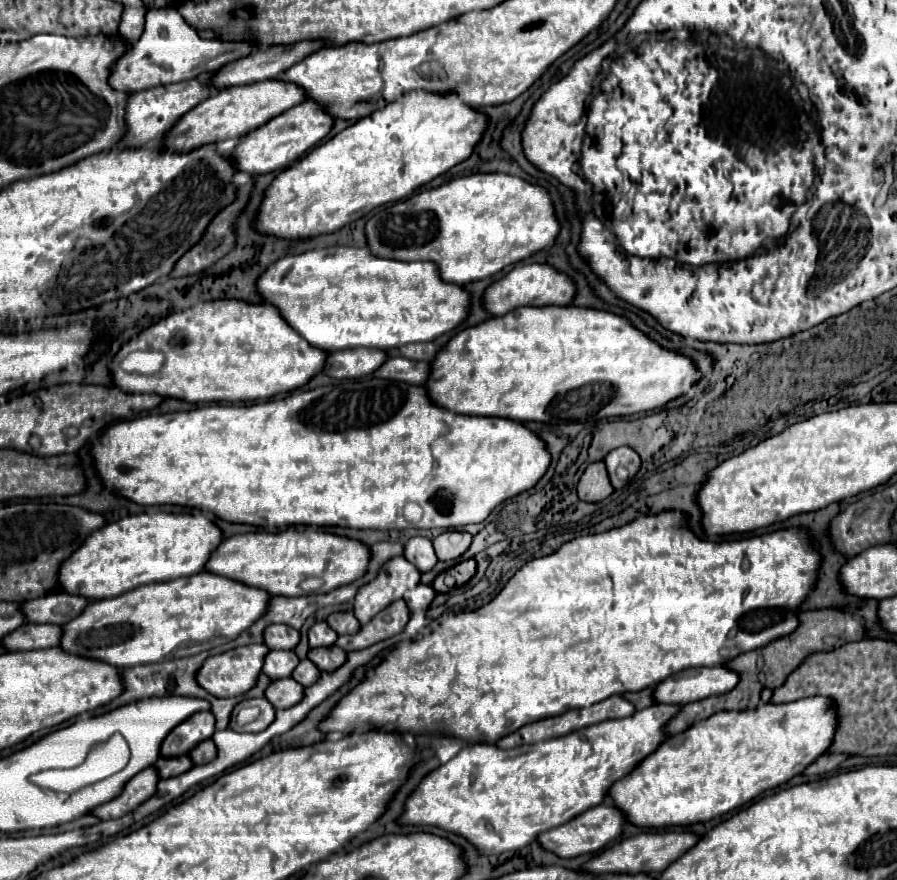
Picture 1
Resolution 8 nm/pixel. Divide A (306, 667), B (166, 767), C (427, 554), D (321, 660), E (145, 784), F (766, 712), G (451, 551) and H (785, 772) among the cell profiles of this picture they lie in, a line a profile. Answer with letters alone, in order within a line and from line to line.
A
B
C
D
E
F H
G

